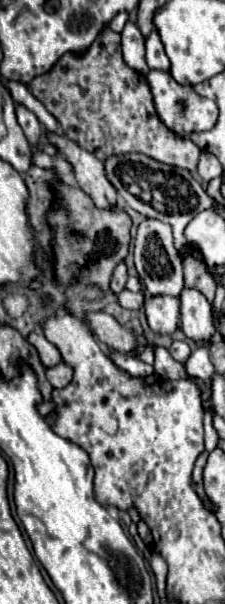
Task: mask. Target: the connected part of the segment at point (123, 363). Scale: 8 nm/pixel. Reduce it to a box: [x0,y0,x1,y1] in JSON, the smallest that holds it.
[108,352,152,378]

